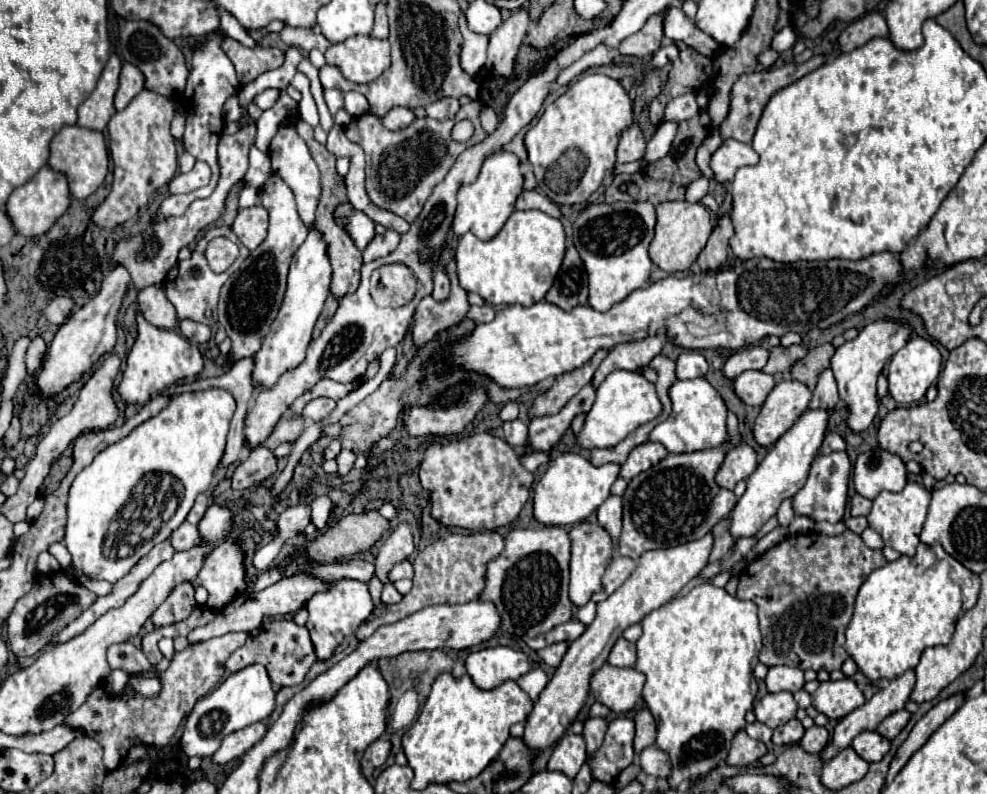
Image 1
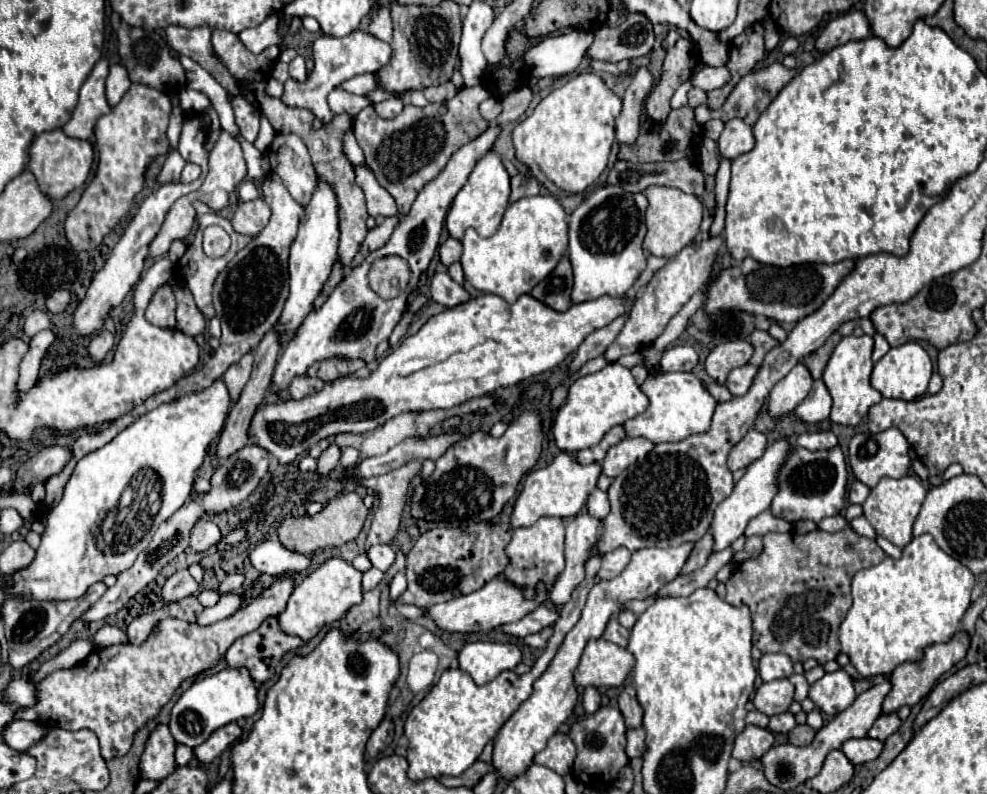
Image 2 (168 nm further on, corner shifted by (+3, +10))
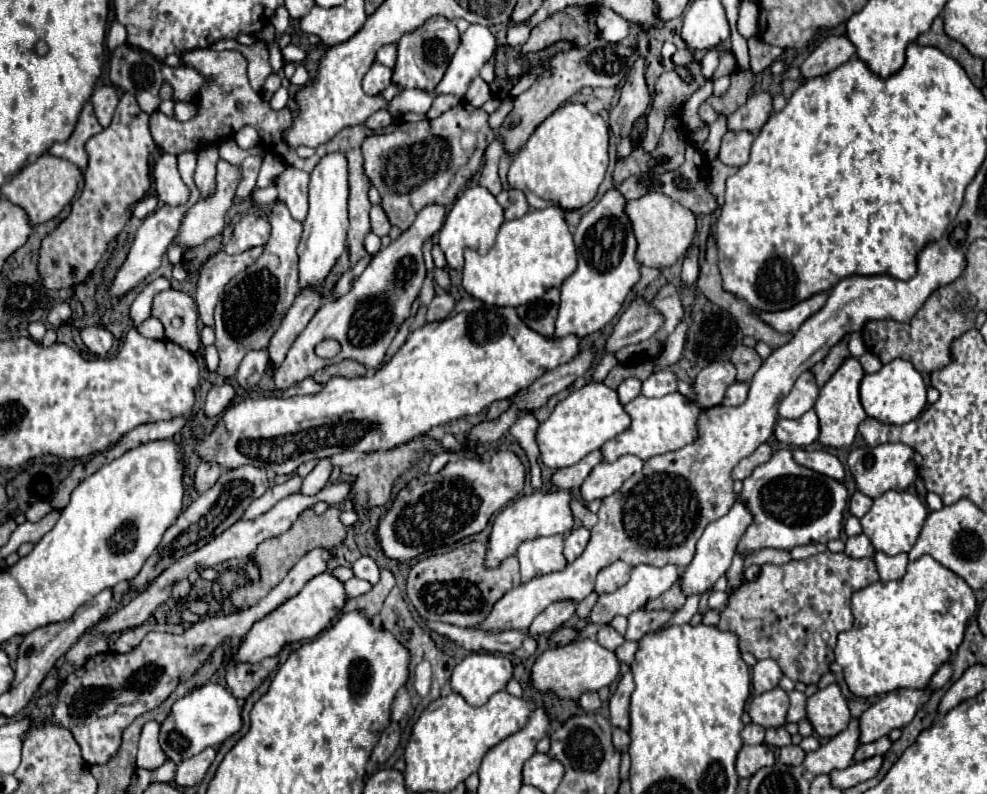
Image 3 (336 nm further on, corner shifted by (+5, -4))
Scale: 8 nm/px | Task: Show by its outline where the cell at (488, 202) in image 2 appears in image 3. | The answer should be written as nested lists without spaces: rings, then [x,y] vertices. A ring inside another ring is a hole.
[[[472,186],[466,188],[462,198],[458,198],[452,206],[452,210],[446,216],[446,222],[440,230],[440,248],[446,254],[448,268],[462,268],[462,252],[464,248],[472,248],[480,254],[486,254],[494,242],[496,234],[504,222],[504,208],[498,204],[496,196],[490,194],[484,186]]]

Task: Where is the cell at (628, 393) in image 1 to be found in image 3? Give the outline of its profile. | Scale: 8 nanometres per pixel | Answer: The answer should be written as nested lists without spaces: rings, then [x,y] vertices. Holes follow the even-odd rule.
[[[590,382],[556,404],[550,418],[538,426],[536,444],[540,448],[540,458],[546,466],[568,468],[592,450],[602,448],[604,442],[622,434],[626,428],[630,428],[630,416],[620,404],[618,392],[604,382]]]

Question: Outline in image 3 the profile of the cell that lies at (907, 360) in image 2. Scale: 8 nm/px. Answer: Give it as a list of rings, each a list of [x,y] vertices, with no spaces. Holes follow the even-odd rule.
[[[892,360],[874,374],[866,374],[860,384],[860,400],[868,416],[880,422],[906,424],[926,408],[926,384],[922,374],[908,360]]]

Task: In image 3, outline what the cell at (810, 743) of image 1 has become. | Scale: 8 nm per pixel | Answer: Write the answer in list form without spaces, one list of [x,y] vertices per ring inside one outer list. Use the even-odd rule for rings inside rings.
[[[790,744],[790,746],[786,746],[786,748],[780,750],[780,762],[788,764],[788,766],[802,764],[804,756],[806,756],[806,752],[800,746],[794,746],[794,744]]]

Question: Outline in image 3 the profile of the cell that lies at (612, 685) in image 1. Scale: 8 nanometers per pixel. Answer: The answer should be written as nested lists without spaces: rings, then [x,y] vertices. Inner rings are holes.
[[[584,638],[570,642],[566,646],[558,646],[554,650],[546,650],[536,658],[532,666],[532,686],[536,690],[554,690],[560,698],[578,700],[586,692],[598,692],[604,686],[610,686],[620,674],[620,662],[614,652],[602,648],[598,642]]]

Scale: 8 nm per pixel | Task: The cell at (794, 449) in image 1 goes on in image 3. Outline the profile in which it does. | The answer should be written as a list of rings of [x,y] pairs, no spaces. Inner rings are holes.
[[[736,500],[726,516],[708,524],[702,538],[696,544],[696,554],[694,554],[690,566],[682,574],[682,590],[686,594],[704,592],[730,568],[738,540],[742,538],[742,532],[746,532],[746,528],[750,526],[750,520],[754,520],[754,516],[750,516],[750,508],[746,508],[746,504],[742,504],[742,500]]]

